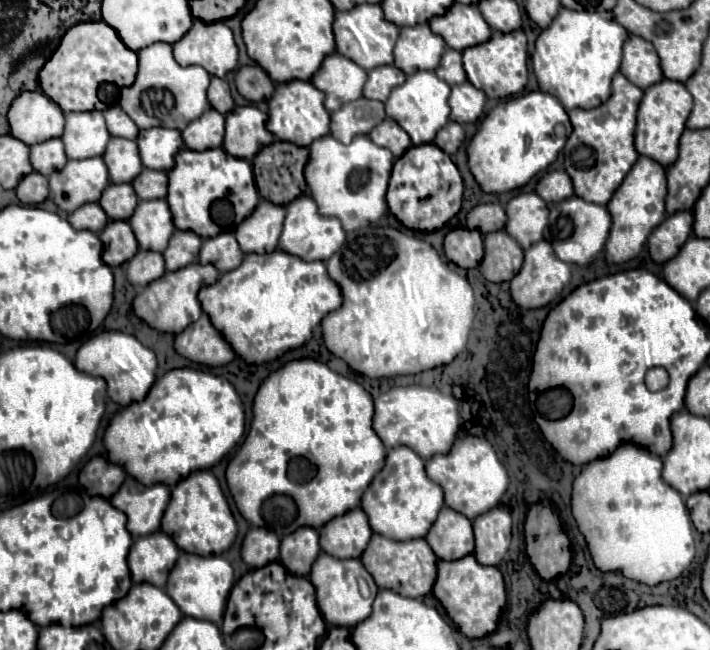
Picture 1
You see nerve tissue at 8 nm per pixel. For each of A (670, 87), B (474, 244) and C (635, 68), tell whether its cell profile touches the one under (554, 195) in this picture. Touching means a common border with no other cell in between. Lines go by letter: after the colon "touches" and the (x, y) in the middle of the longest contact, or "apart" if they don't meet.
A: apart
B: apart
C: apart

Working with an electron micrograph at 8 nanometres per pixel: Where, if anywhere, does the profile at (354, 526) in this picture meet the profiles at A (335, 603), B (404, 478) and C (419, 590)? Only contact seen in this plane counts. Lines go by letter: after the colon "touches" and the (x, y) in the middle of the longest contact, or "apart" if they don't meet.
A: touches (338, 557)
B: touches (366, 518)
C: touches (366, 546)

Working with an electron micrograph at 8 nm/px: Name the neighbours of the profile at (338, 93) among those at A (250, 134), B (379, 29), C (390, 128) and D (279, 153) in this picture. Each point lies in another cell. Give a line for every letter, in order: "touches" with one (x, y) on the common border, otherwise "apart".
A: apart
B: touches (352, 60)
C: apart
D: apart

